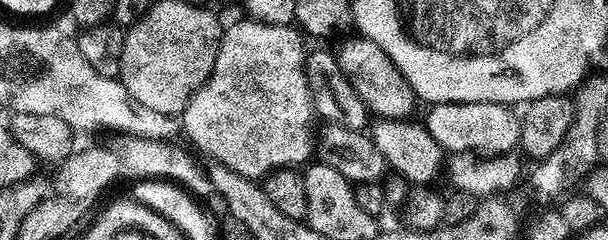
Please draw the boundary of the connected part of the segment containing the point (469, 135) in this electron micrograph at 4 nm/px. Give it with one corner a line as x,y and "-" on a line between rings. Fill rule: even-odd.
441,103
428,108
425,124
429,135
437,139
448,154
478,153
480,157
496,157
510,153
519,143
520,118
510,105
497,103

